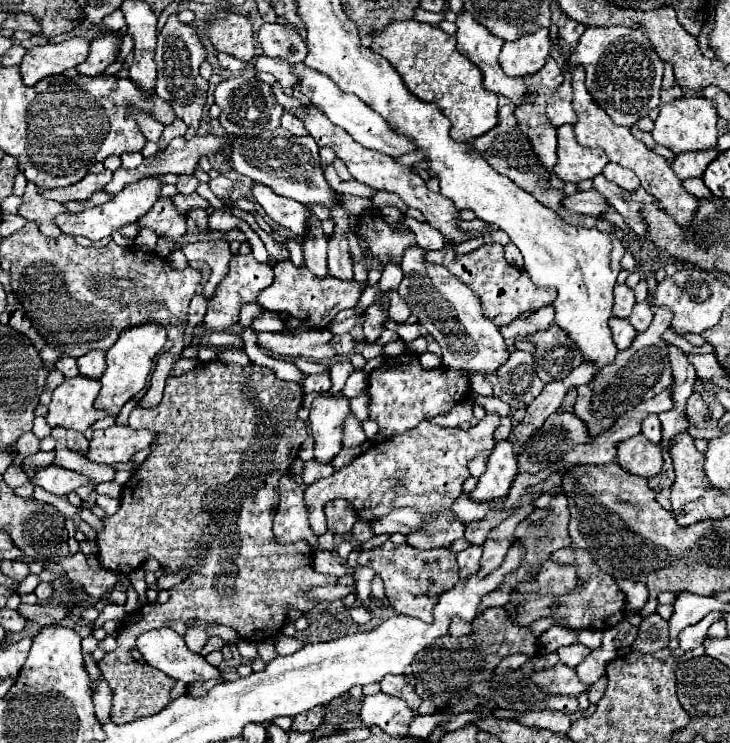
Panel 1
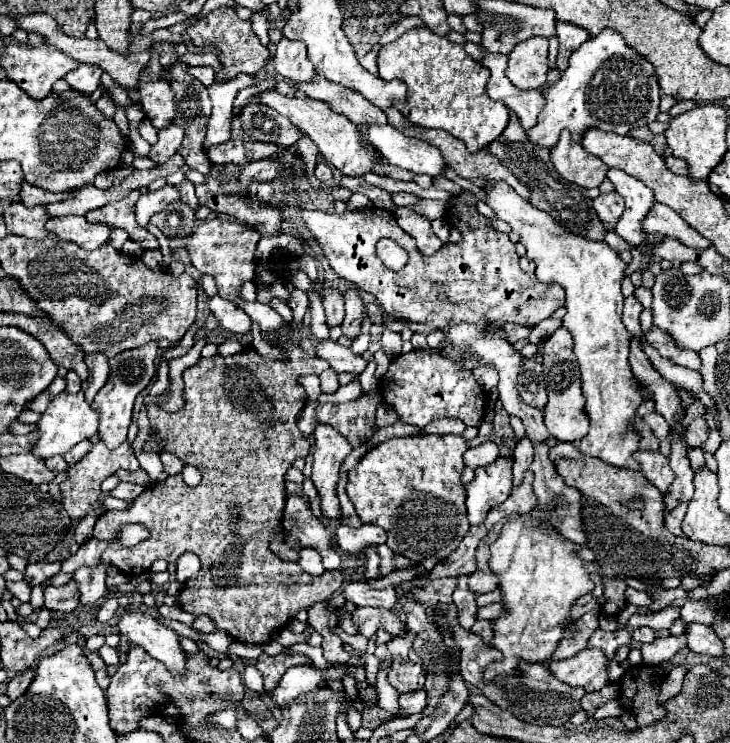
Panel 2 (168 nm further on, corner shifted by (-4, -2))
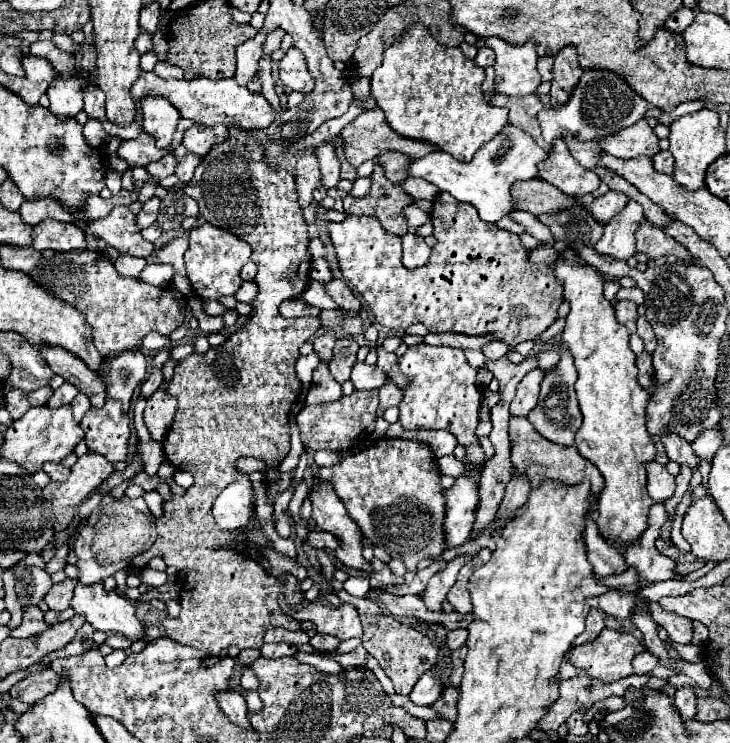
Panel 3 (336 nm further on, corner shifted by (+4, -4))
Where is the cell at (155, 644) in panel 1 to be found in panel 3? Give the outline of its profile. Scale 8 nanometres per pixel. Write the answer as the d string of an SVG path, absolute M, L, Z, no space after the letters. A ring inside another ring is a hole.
M77 583L71 607L85 615L97 631L119 633L131 641L145 635L145 625L135 617L133 603L119 591L105 591L103 583Z

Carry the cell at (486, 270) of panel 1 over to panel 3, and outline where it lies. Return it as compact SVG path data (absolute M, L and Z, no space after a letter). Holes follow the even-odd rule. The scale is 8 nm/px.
M439 193L433 201L431 221L435 227L437 245L431 249L429 263L419 269L405 269L401 265L399 237L385 233L379 221L373 217L347 217L343 223L327 223L331 241L339 255L339 267L343 277L359 291L359 295L371 307L375 321L387 329L405 329L413 323L423 323L429 331L453 331L463 335L493 335L507 345L537 339L557 319L557 309L563 301L563 285L553 273L551 265L529 263L529 251L521 245L521 237L499 229L497 225L485 225L479 221L473 207L459 203L449 193Z

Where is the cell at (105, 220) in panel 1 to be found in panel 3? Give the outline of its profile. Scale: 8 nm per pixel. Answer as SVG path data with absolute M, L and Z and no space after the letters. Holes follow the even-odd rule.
M45 219L33 227L31 237L33 237L31 247L35 251L53 249L57 253L65 253L65 251L83 251L85 249L85 235L73 223Z

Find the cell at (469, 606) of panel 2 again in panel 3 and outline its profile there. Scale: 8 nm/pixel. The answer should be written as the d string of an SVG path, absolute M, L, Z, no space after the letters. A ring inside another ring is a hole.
M457 629L457 631L449 631L447 633L447 645L449 645L451 651L459 649L465 643L465 639L467 639L467 631L465 629Z

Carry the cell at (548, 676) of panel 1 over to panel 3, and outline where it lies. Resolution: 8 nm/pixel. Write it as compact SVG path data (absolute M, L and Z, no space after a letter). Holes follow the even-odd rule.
M605 627L595 641L575 647L569 661L587 671L593 679L617 681L633 675L631 661L643 651L645 647L631 633Z

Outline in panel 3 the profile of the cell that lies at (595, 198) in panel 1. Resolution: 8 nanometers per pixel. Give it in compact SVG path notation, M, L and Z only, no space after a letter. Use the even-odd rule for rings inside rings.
M607 191L605 195L597 197L593 203L591 203L591 213L593 217L597 217L599 221L609 221L611 217L615 217L617 213L621 213L627 205L629 197L623 195L623 193L617 193L617 191Z

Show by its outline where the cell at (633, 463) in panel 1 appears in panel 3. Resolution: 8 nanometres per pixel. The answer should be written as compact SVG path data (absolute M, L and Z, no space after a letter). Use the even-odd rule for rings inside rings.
M659 463L645 465L647 469L647 489L653 501L667 501L675 493L675 477Z

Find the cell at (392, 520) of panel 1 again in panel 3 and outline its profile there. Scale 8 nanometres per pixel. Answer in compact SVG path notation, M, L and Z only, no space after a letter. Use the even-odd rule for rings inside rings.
M311 531L311 533L307 535L305 543L309 543L309 545L315 547L315 549L317 549L317 547L323 547L323 549L331 547L331 551L337 549L337 539L335 539L331 533L325 533L325 531Z

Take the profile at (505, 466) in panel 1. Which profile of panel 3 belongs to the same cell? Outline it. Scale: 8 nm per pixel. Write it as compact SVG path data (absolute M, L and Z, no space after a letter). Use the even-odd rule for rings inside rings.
M459 477L455 479L455 485L447 489L445 493L445 549L453 549L463 545L469 539L469 533L473 529L475 521L475 509L477 509L477 483L471 477Z

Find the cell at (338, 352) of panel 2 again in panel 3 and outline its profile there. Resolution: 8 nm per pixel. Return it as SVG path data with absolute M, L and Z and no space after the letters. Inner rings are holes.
M355 363L351 373L351 383L355 385L355 389L365 389L365 391L381 389L387 383L387 373L377 365Z

